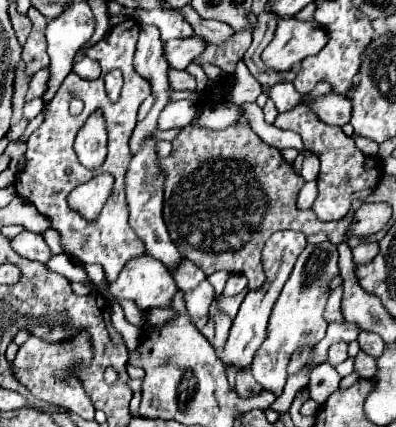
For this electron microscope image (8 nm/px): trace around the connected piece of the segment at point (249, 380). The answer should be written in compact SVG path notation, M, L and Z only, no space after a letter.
M242 367L240 371L236 371L236 383L234 383L234 387L236 387L236 391L242 397L250 397L252 393L260 391L260 383L254 379L250 367Z

